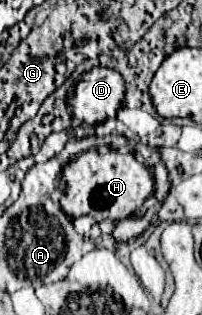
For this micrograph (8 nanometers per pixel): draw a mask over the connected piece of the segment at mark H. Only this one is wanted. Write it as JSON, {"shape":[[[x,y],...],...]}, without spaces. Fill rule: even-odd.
{"shape":[[[118,149],[108,151],[84,151],[74,157],[64,169],[60,181],[64,183],[64,191],[60,197],[60,205],[70,217],[88,215],[98,223],[102,219],[122,221],[134,215],[144,199],[154,193],[154,181],[146,165],[138,163],[132,153],[120,153]]]}

